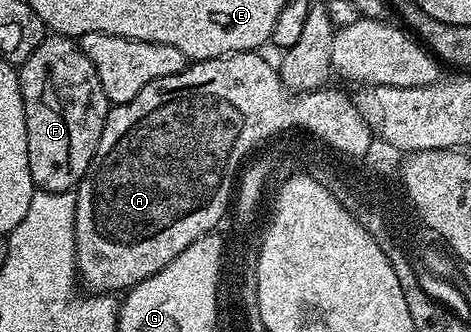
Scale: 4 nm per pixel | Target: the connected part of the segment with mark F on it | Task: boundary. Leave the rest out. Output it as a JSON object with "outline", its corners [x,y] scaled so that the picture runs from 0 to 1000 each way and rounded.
{"outline":[[[102,105],[38,208],[38,259],[51,310],[59,407],[59,503],[74,572],[146,581],[163,572],[187,515],[238,325],[221,286],[195,178],[174,160],[155,111]]]}

